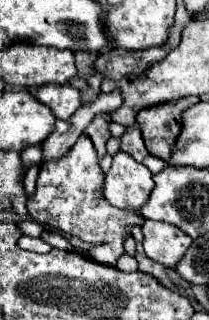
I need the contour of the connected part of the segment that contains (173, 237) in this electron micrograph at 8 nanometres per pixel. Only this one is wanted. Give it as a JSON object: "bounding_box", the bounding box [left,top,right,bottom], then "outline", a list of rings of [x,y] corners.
{"bounding_box":[143,223,191,267],"outline":[[[143,223],[143,249],[153,261],[165,267],[175,267],[187,253],[189,245],[191,237],[171,223]]]}

